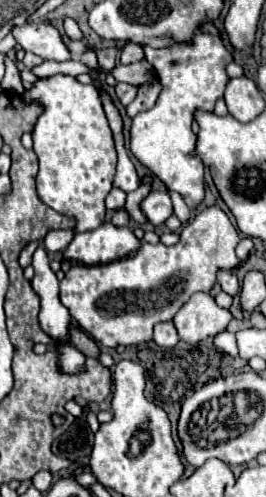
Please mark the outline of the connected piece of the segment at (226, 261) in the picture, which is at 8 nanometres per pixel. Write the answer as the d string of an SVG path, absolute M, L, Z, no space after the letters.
M216 205L208 207L182 227L180 241L168 249L142 241L132 257L106 265L74 265L60 281L60 301L100 347L146 343L156 323L170 321L194 293L214 287L218 269L238 267L234 249L240 239L228 215Z

